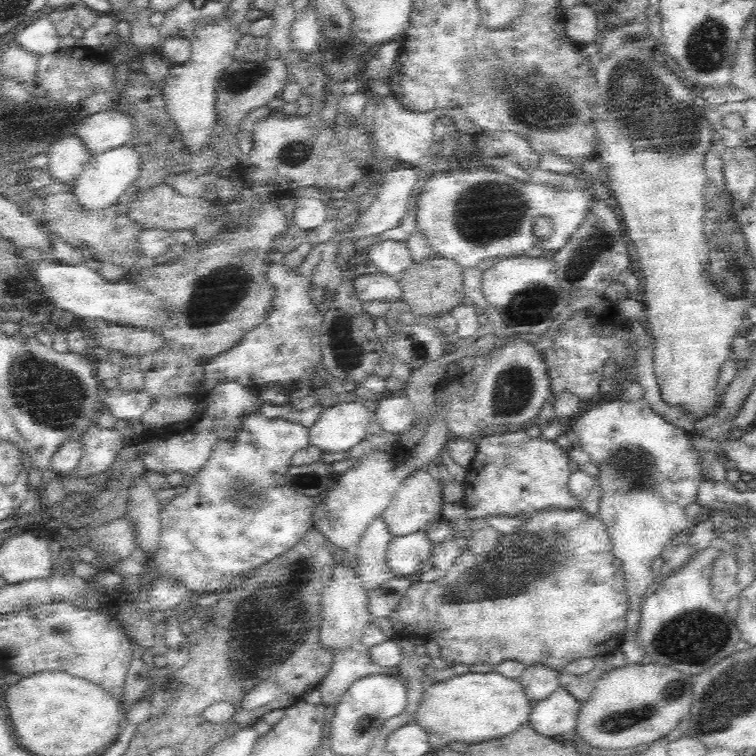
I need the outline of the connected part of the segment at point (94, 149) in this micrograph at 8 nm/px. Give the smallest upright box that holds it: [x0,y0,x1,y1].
[76,108,134,156]

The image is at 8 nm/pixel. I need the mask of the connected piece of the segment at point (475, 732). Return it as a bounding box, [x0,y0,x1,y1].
[414,672,534,750]

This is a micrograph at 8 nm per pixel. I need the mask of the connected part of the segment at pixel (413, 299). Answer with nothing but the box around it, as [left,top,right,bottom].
[400,256,466,322]

